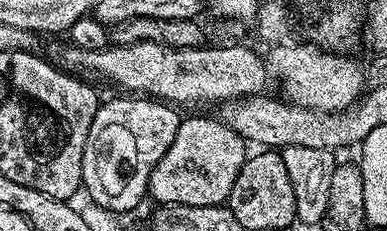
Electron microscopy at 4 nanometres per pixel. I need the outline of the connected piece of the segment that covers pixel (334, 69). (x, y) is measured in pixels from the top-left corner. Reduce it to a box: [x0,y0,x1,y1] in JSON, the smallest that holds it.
[265,44,368,114]

